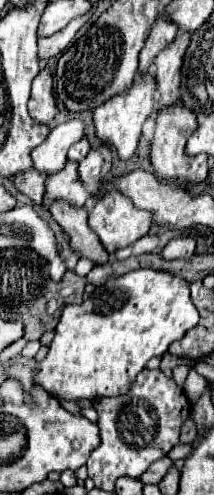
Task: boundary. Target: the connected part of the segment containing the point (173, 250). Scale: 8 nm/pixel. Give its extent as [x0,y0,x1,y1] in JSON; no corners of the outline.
[162,237,196,259]

